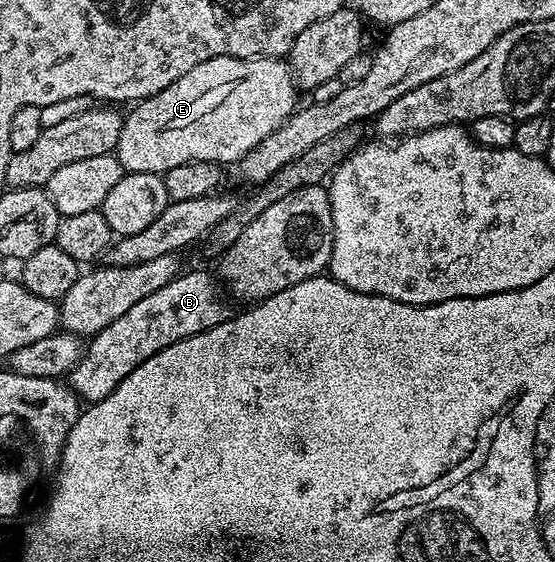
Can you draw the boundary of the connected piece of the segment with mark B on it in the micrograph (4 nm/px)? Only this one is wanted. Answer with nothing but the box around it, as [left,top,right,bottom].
[68,270,232,403]

